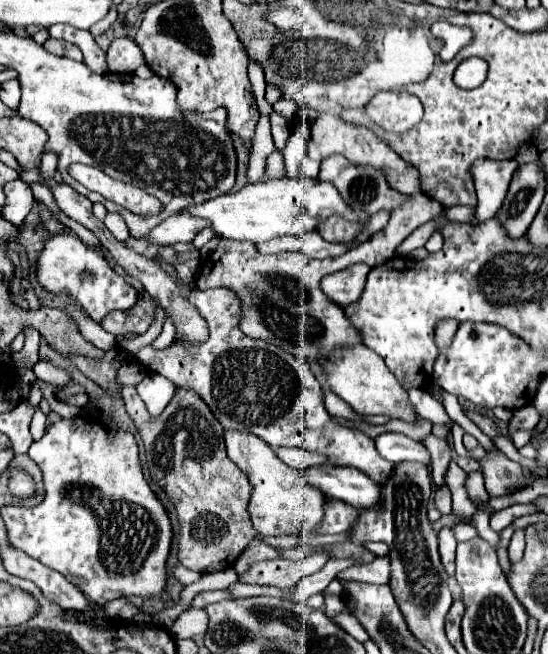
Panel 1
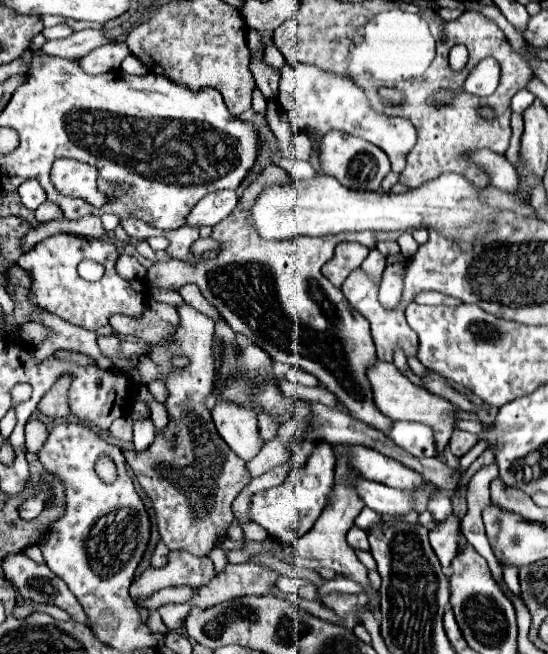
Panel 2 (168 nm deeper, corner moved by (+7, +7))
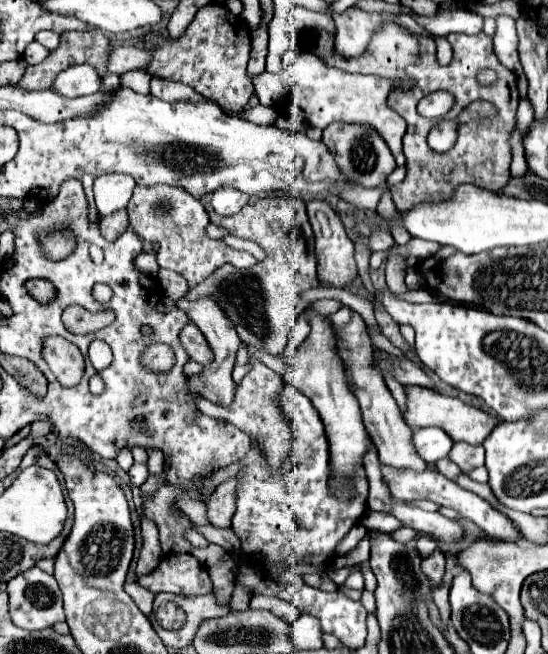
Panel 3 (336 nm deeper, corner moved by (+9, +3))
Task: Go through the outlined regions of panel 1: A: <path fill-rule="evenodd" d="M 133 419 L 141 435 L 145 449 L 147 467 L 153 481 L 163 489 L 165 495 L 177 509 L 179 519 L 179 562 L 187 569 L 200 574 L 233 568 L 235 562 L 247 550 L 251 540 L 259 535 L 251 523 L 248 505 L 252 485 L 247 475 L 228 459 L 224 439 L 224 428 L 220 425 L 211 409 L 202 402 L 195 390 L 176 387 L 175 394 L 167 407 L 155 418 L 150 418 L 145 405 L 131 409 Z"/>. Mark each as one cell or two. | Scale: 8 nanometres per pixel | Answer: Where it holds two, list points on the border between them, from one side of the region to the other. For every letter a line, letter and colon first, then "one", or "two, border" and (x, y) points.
A: one

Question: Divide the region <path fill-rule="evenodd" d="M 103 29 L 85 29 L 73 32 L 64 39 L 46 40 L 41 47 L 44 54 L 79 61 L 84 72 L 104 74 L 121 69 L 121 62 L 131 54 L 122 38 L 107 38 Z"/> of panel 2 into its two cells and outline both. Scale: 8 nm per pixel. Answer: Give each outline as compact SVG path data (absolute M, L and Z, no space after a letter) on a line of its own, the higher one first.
M103 29L75 31L68 38L46 40L41 50L50 56L80 61L100 45L113 41L113 39L107 38L104 33Z
M117 38L109 44L100 45L92 50L87 56L80 59L79 64L87 74L104 74L112 69L121 69L121 62L130 54L130 49L125 41Z

